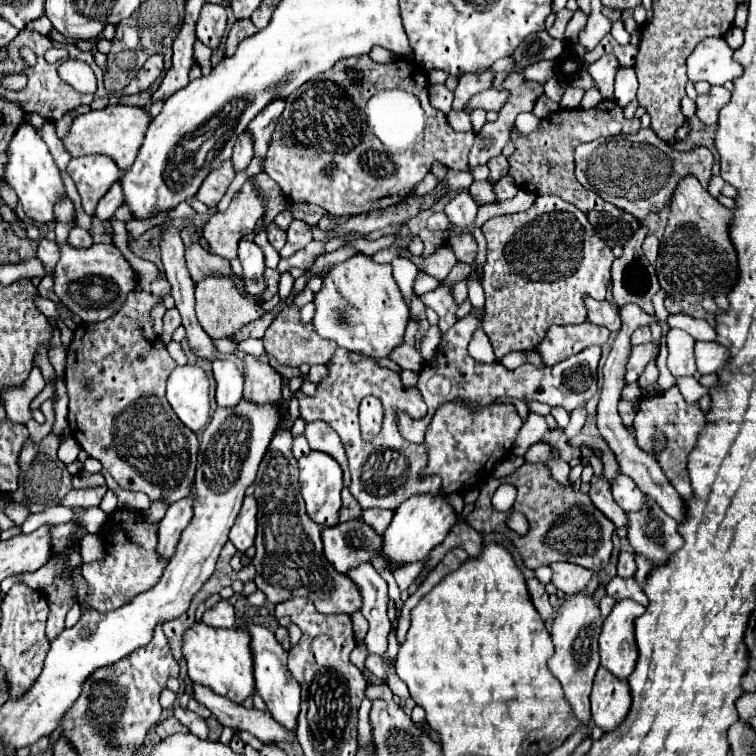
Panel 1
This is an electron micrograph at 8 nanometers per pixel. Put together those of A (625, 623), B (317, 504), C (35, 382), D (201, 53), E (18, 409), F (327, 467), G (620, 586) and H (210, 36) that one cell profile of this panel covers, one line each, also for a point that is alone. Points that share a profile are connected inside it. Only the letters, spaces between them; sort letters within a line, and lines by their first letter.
A
B F
C E
D
G
H

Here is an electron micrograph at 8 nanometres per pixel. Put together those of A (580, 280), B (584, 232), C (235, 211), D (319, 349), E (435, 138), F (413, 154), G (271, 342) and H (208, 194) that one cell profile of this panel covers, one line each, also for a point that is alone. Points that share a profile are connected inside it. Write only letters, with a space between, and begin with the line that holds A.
A B
C
D G
E F
H

